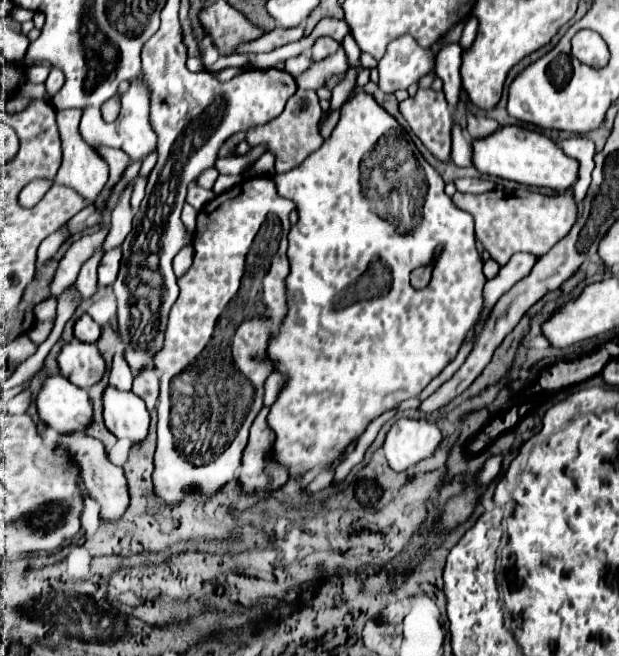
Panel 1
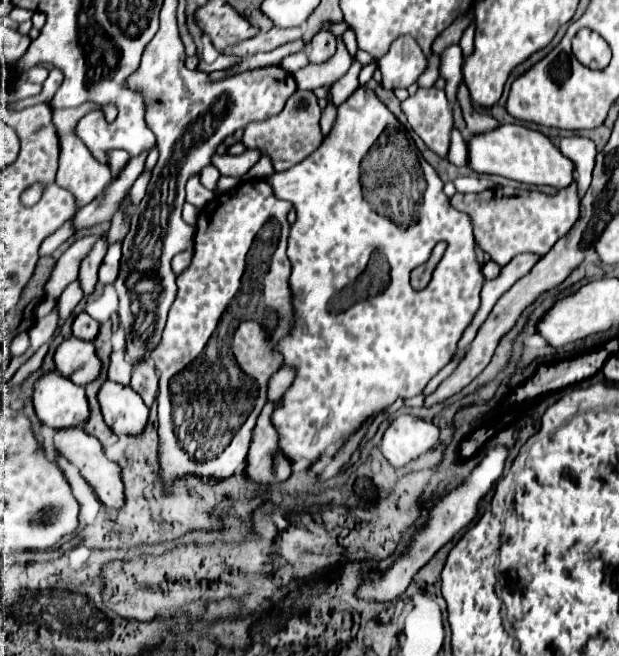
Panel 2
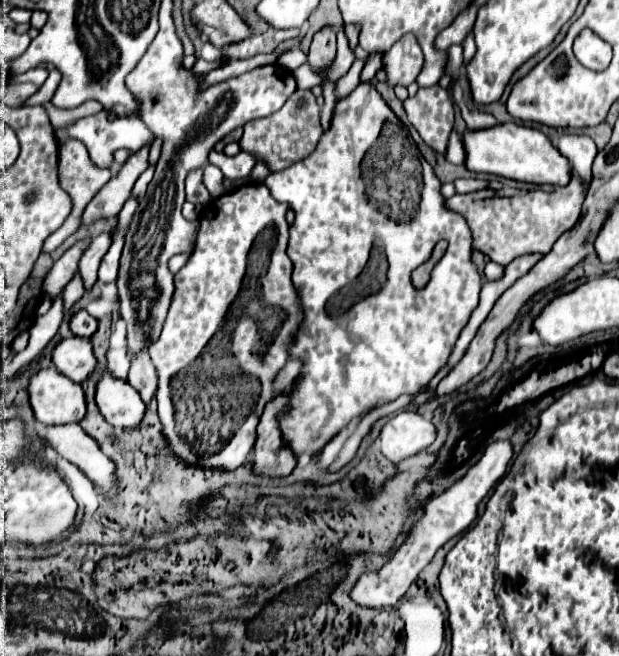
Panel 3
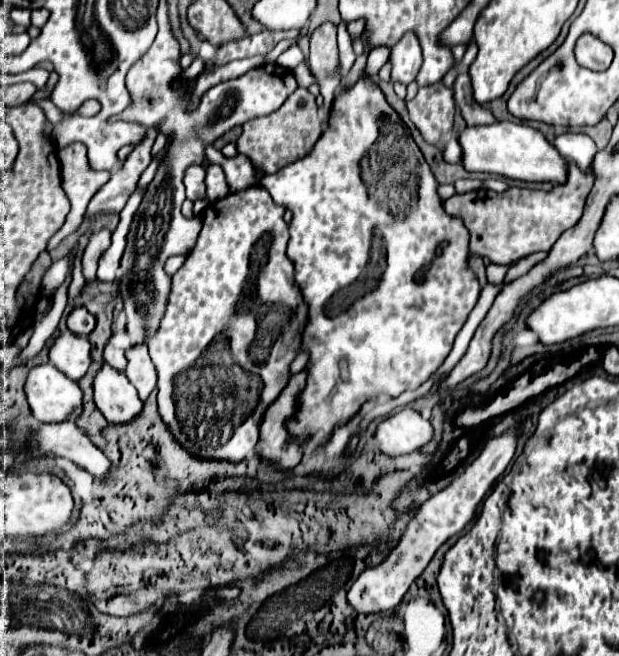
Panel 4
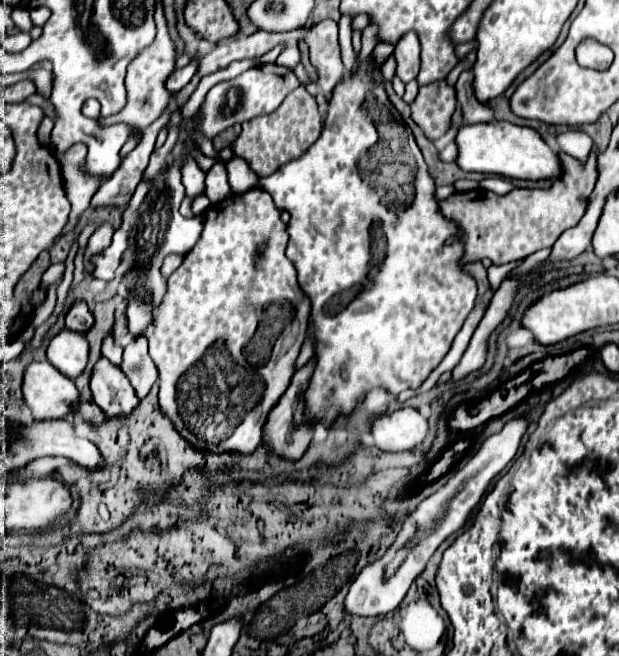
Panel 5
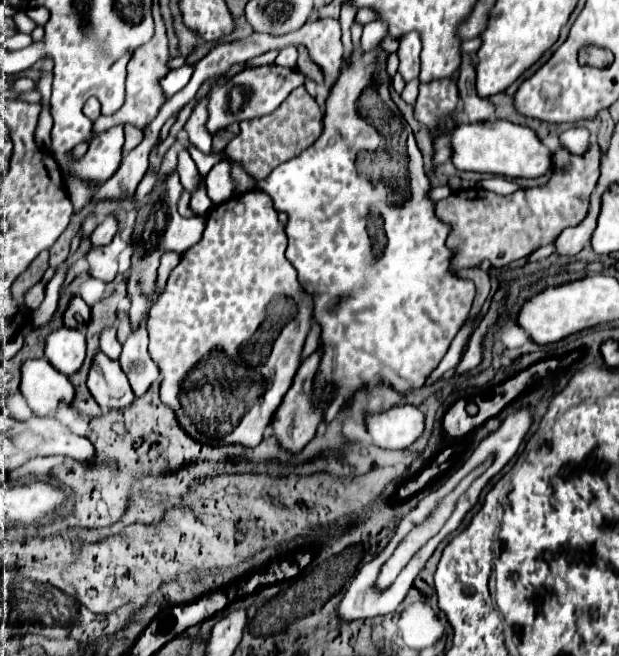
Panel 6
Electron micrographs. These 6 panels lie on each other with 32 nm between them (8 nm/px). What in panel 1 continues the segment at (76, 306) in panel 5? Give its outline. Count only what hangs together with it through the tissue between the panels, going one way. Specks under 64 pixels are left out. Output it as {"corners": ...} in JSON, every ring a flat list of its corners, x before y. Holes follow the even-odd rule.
{"corners":[[82,314,74,324,74,336,82,342,96,342,100,338,100,326,88,314]]}

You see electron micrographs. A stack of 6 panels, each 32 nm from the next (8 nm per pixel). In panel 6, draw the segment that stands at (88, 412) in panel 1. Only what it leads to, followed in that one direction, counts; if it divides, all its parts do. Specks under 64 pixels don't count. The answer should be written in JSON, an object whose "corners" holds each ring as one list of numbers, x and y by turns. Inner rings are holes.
{"corners":[[46,358,26,360,20,366,20,392,38,416,46,416,58,406,70,404,74,386]]}

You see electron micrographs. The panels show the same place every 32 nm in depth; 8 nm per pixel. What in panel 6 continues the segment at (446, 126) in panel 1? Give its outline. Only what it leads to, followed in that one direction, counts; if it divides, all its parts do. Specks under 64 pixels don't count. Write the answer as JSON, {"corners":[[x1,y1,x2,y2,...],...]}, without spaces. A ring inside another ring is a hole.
{"corners":[[440,78,426,84,420,84,420,96,414,104,416,120,430,132,436,134,438,120,444,114,450,114,458,104,458,86,452,78]]}

